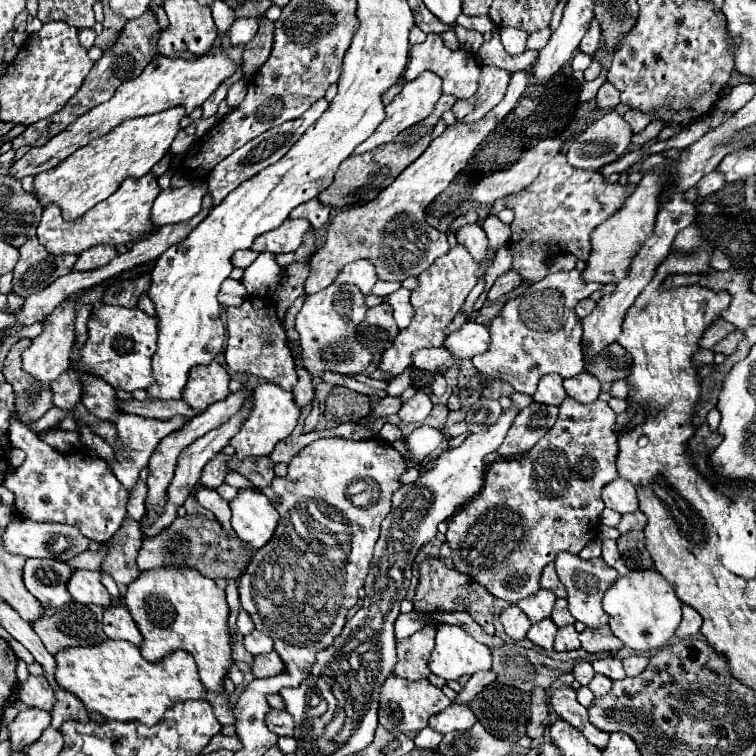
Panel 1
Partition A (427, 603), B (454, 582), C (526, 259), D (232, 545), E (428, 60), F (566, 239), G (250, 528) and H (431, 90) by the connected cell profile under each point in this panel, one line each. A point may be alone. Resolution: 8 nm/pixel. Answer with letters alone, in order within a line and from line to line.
A B
C F
D
E
G
H

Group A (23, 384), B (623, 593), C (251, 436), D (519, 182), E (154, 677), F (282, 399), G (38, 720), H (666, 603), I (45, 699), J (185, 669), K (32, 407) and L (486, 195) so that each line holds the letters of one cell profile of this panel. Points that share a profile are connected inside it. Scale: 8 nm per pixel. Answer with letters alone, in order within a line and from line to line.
A K
B H
C F
D L
E J
G
I

